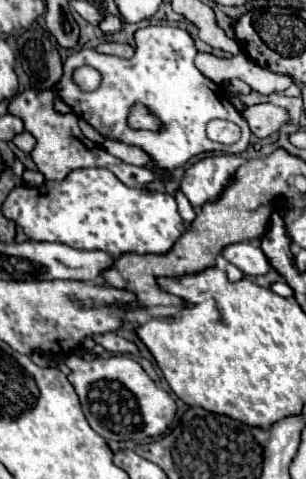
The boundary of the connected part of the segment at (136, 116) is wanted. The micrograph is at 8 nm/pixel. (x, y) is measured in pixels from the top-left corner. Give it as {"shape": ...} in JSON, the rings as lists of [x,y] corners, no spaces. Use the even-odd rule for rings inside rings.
{"shape":[[[136,105],[130,113],[130,127],[134,129],[158,129],[160,127],[160,121],[142,105]]]}

